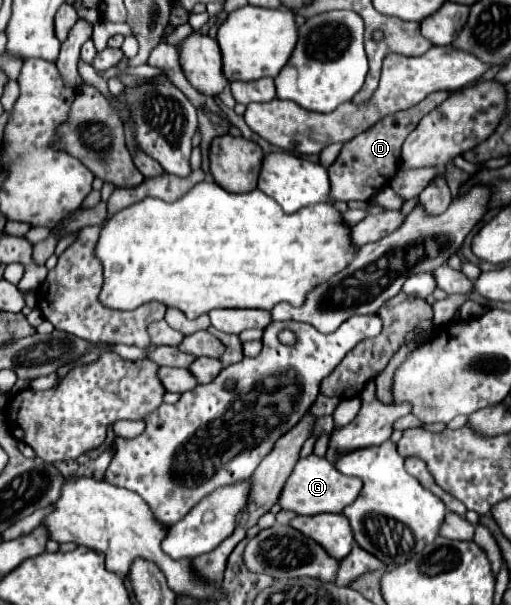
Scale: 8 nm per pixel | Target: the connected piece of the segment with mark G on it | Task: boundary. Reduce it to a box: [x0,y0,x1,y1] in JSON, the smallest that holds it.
[279,454,361,516]

